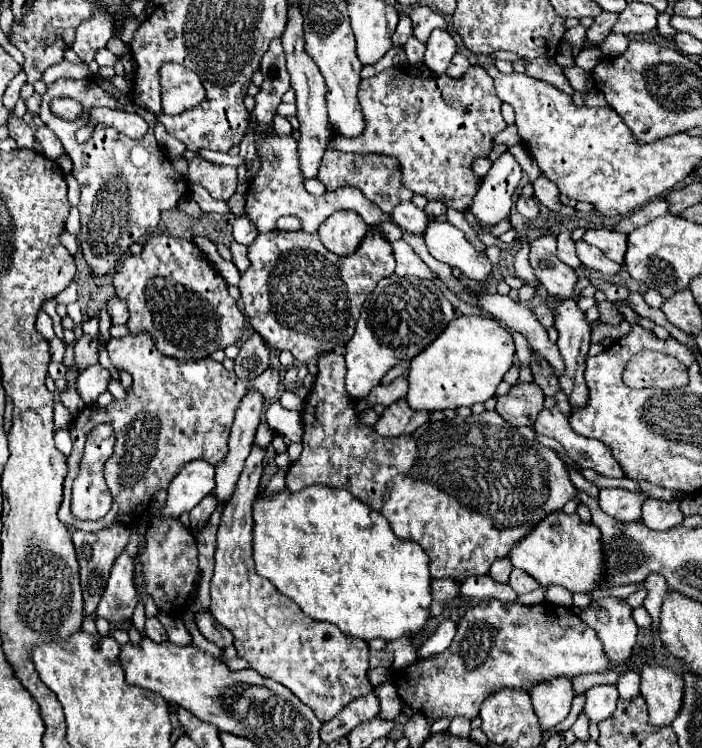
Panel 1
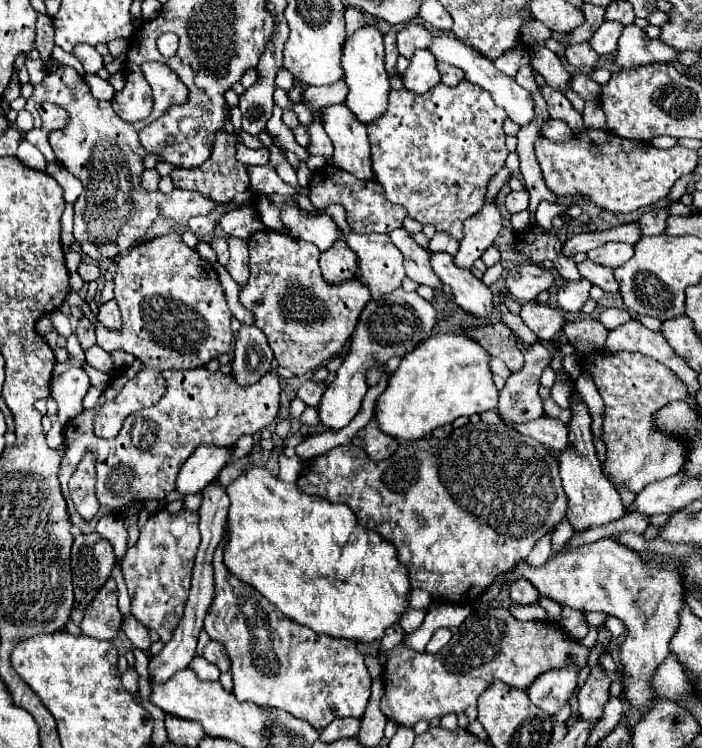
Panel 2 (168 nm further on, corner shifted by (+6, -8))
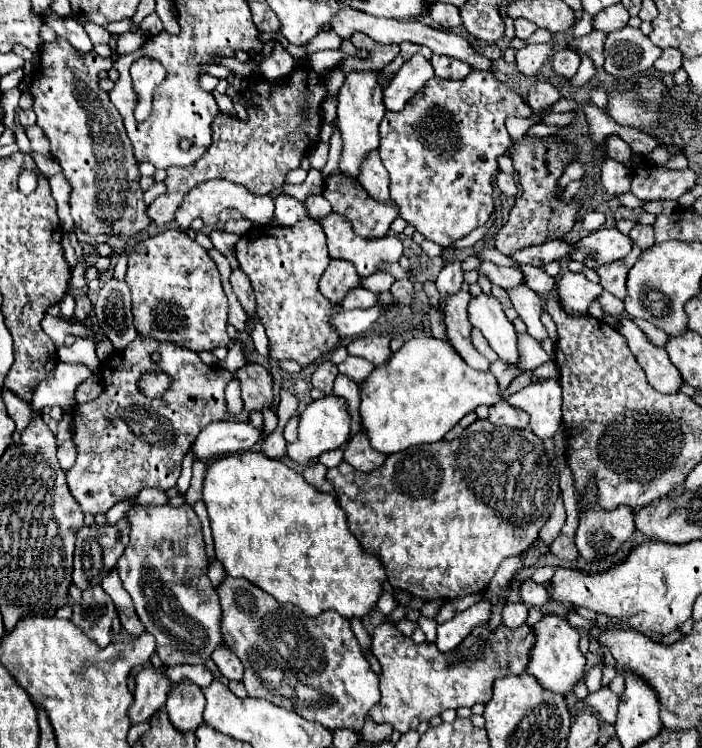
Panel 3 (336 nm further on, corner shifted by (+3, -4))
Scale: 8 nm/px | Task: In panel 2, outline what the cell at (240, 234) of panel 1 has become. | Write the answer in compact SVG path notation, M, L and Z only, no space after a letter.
M230 238L230 260L226 264L226 270L238 286L244 286L248 282L250 270L248 270L246 242L238 242L238 238Z

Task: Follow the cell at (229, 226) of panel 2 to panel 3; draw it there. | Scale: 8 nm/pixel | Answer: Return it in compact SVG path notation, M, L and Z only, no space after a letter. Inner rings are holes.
M241 218L241 220L229 220L229 222L225 222L225 230L227 232L233 232L233 234L245 234L249 228L253 226L253 222L249 222L249 220L245 220L245 218ZM235 222L235 224L233 224ZM233 224L233 226L231 226Z

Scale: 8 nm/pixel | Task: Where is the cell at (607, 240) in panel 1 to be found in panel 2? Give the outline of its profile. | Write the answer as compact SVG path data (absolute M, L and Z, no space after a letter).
M606 242L604 246L598 246L594 250L588 252L588 258L596 264L602 266L610 266L610 268L618 268L624 262L628 262L634 254L634 248L630 244L624 242Z

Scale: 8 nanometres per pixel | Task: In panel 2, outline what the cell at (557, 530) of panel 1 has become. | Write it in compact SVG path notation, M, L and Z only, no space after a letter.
M602 538L594 544L586 544L586 546L574 548L574 550L566 550L566 552L556 552L540 568L520 564L518 576L530 580L536 586L536 590L540 592L540 596L552 598L554 602L558 602L562 606L570 606L580 612L604 612L608 616L620 618L626 624L628 636L620 648L622 698L630 704L632 710L646 712L658 700L658 694L654 688L654 672L664 662L664 658L670 654L670 638L678 630L680 610L684 608L684 574L678 570L680 568L678 562L680 562L678 558L646 560L640 554L636 554L634 550L616 542L614 538Z

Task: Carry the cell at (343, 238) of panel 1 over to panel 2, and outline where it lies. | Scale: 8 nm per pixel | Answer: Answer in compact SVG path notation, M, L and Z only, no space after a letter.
M340 242L338 246L332 246L326 254L320 256L320 268L328 284L340 284L356 276L358 260L354 258L354 252Z

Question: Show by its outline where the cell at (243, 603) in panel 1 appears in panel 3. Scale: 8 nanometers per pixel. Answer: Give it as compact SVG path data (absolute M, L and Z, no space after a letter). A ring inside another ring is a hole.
M225 576L225 580L217 586L217 594L221 600L221 634L223 644L229 646L241 658L245 674L243 684L247 688L247 694L253 698L265 698L281 708L289 708L291 712L301 714L305 720L321 722L325 728L353 728L355 732L361 730L365 722L365 714L379 702L379 678L371 670L371 664L361 654L359 642L351 630L351 622L341 618L337 612L327 610L319 618L307 618L299 608L291 604L279 604L271 594L263 592L255 584L251 584L245 578L231 578ZM307 686L327 700L323 704L315 704L313 700L299 700L297 688Z

